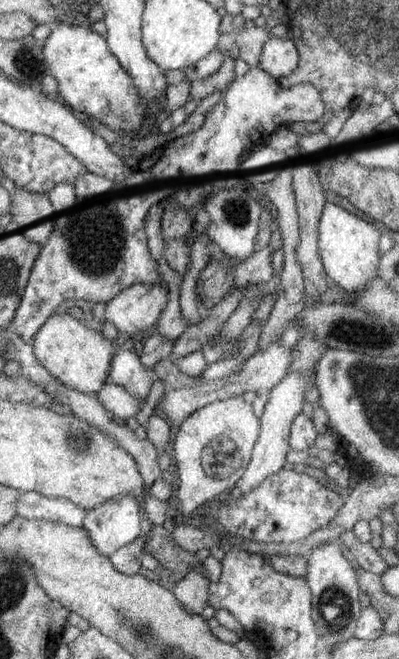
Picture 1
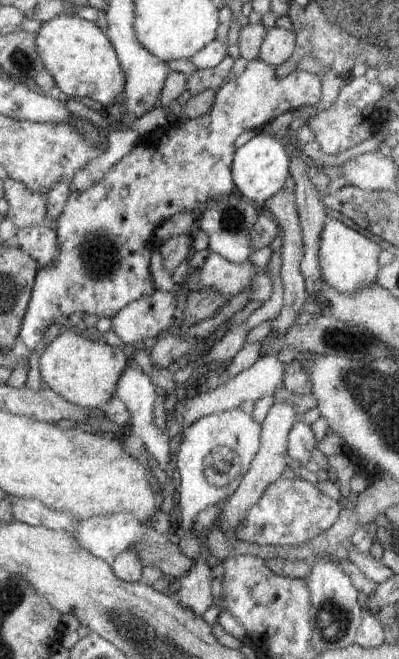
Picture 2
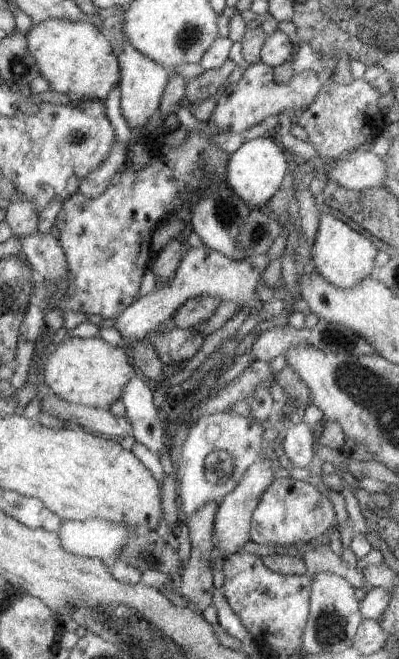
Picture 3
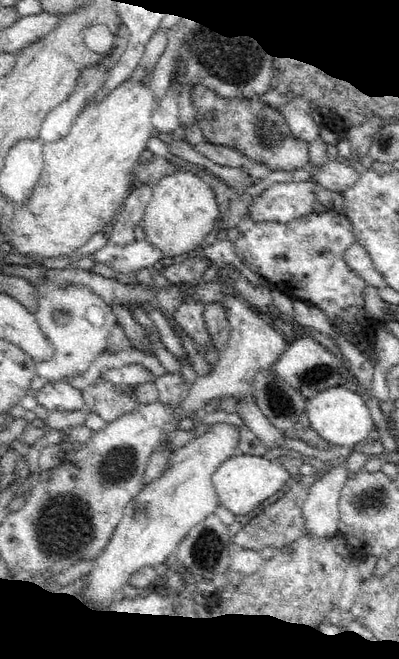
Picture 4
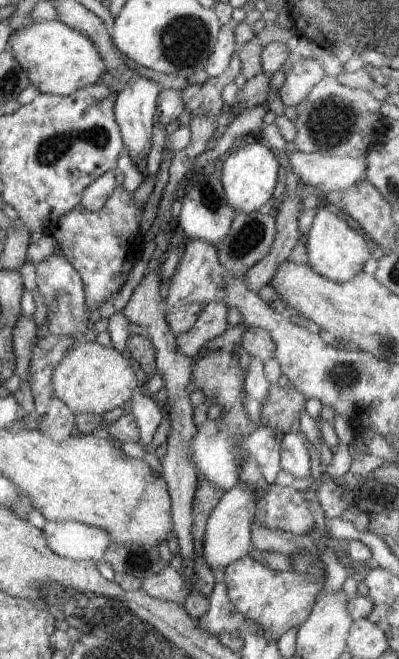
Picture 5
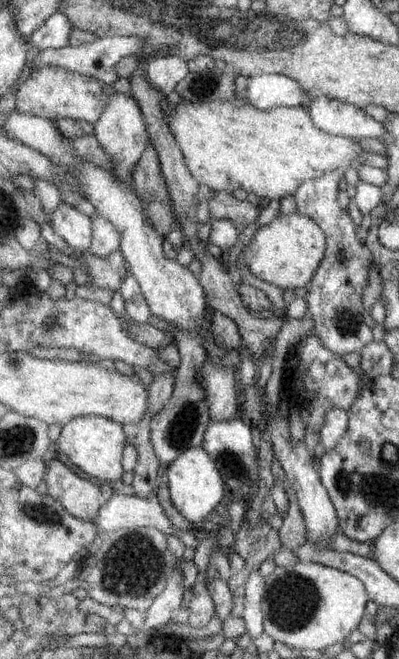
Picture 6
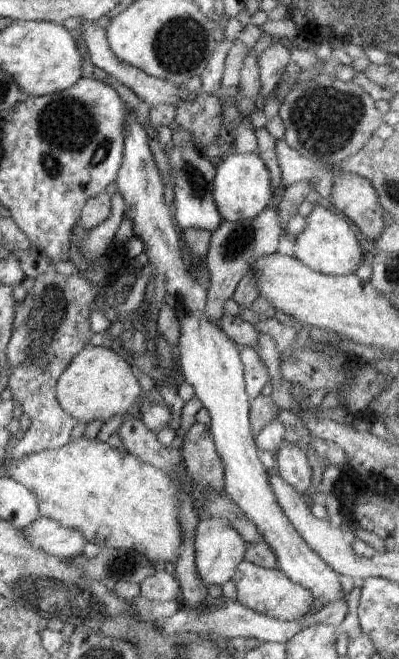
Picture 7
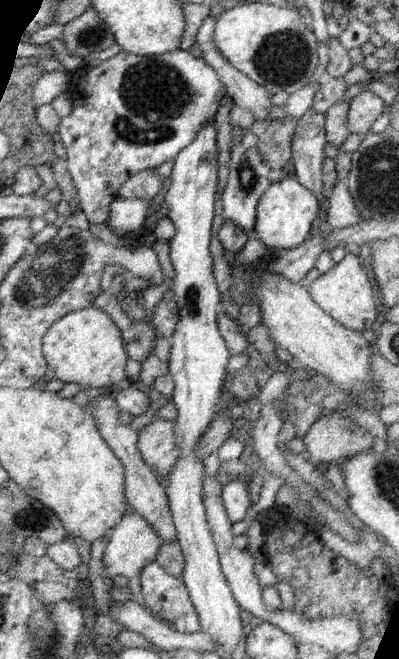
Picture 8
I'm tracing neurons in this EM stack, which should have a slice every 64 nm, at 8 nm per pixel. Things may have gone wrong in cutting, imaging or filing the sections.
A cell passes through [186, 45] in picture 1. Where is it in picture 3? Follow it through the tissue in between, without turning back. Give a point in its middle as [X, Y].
[173, 24]

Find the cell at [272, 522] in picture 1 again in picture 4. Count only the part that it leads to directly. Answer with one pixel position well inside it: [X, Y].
[3, 375]

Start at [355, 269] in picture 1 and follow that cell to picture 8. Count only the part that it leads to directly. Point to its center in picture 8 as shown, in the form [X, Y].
[344, 293]

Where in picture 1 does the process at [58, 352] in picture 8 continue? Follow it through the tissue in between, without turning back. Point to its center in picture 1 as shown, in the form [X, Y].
[79, 358]

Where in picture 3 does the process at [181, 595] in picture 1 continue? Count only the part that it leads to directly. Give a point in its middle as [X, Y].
[197, 579]

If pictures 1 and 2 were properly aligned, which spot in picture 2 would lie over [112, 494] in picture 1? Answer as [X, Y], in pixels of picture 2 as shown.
[114, 501]

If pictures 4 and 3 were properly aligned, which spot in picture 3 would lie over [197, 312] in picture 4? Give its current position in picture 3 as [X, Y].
[183, 336]

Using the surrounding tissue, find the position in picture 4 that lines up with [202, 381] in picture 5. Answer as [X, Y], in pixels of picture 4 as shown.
[149, 320]

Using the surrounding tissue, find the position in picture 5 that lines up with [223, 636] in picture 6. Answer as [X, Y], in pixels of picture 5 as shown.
[259, 28]

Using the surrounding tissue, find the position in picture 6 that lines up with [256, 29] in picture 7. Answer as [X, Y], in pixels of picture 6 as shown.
[225, 634]

